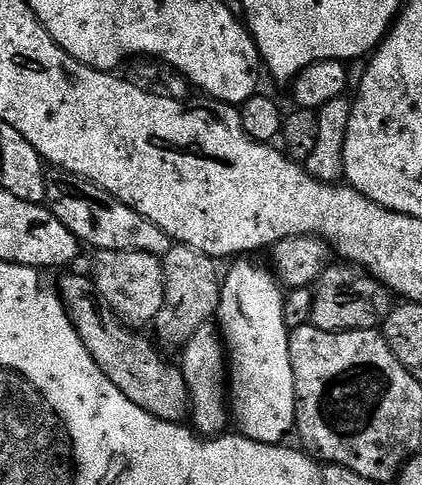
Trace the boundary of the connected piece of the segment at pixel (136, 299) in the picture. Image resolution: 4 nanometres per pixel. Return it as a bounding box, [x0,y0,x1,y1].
[91,251,165,328]

